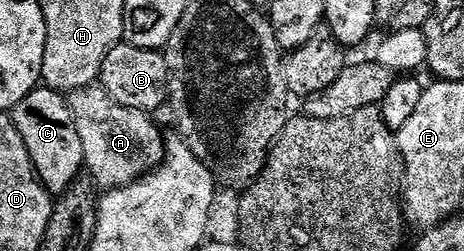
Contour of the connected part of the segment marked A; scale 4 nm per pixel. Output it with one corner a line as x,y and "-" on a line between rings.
100,85
70,92
66,100
77,125
77,137
81,137
86,174
100,188
124,187
126,183
147,174
160,162
165,147
161,139
159,143
159,131
148,112
119,105

